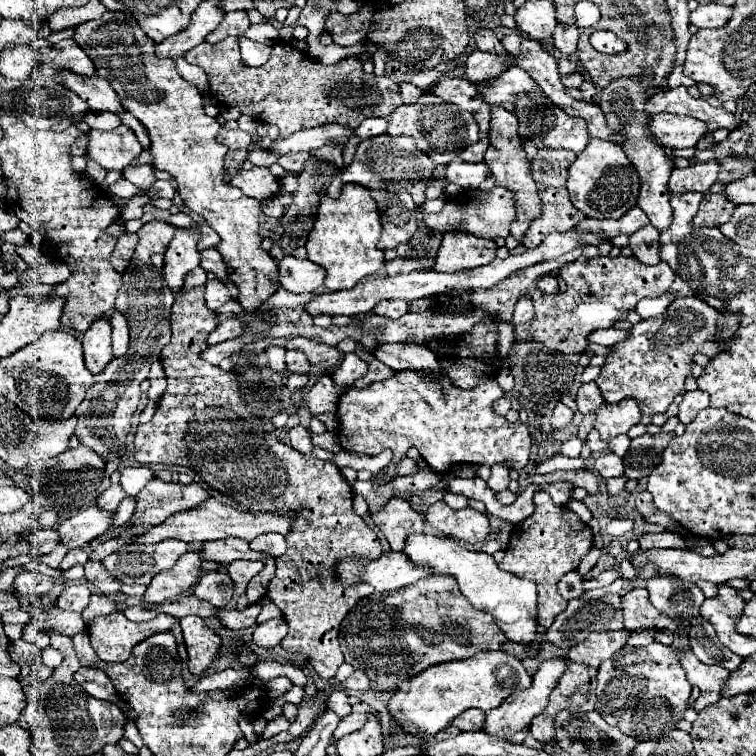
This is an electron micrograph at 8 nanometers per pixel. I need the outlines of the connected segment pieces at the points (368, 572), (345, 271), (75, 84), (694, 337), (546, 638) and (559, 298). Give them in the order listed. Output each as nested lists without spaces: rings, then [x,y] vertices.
[[[387,551],[379,559],[343,559],[337,565],[337,573],[345,583],[367,581],[375,591],[395,591],[405,585],[413,585],[419,579],[433,575],[433,569],[427,565],[413,563],[403,551]]]
[[[345,183],[337,199],[329,197],[327,193],[321,193],[315,225],[305,243],[307,259],[325,267],[327,289],[331,291],[351,289],[359,283],[359,279],[381,271],[385,259],[383,253],[377,249],[379,237],[381,237],[381,217],[369,189],[357,183]]]
[[[59,67],[57,75],[67,89],[75,91],[89,105],[91,111],[111,111],[115,115],[125,113],[119,95],[115,95],[115,91],[107,79],[71,75],[71,71],[67,71],[63,67]]]
[[[683,297],[683,299],[675,299],[663,315],[645,319],[641,323],[635,323],[629,329],[627,339],[619,341],[617,345],[609,347],[609,353],[603,355],[605,357],[605,365],[601,367],[601,375],[597,377],[597,385],[603,393],[603,399],[607,403],[619,403],[623,399],[635,399],[639,409],[645,415],[653,415],[653,413],[665,413],[667,407],[673,403],[673,399],[683,391],[683,381],[685,377],[691,375],[691,367],[695,365],[693,357],[697,355],[697,351],[707,343],[723,343],[727,339],[733,337],[733,333],[737,331],[739,323],[741,323],[741,313],[729,313],[729,311],[719,311],[713,309],[711,305],[707,305],[705,301],[697,299],[697,297]]]
[[[605,595],[605,597],[599,597],[599,599],[591,599],[591,601],[583,601],[583,599],[571,599],[567,609],[563,613],[559,613],[559,617],[555,619],[555,623],[543,631],[543,633],[537,633],[537,639],[533,645],[523,645],[523,643],[513,643],[513,641],[507,641],[501,649],[509,655],[513,655],[515,659],[531,659],[537,655],[537,651],[543,649],[545,643],[553,645],[553,647],[559,647],[559,649],[565,649],[569,651],[575,643],[583,641],[587,637],[587,633],[591,631],[619,631],[623,629],[623,617],[621,617],[621,597],[619,595]]]
[[[579,257],[561,267],[557,275],[567,281],[569,289],[559,295],[533,291],[535,319],[527,325],[515,325],[515,339],[527,341],[533,337],[547,345],[549,351],[561,353],[583,353],[587,347],[585,337],[591,331],[611,327],[613,321],[625,319],[625,315],[645,297],[661,297],[675,279],[675,273],[667,263],[659,261],[655,265],[645,265],[635,257]]]

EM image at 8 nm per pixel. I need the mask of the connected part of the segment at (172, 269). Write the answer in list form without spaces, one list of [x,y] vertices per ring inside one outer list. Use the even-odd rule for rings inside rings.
[[[177,227],[173,241],[165,251],[165,279],[175,297],[183,285],[183,275],[193,271],[201,261],[197,251],[197,241],[201,239],[199,233],[201,231],[197,231],[195,227],[191,229]]]

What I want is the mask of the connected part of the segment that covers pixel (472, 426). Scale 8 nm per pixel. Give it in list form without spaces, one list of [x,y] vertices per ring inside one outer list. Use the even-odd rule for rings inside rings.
[[[441,365],[437,373],[421,373],[421,371],[395,371],[395,375],[387,381],[373,383],[369,389],[355,389],[349,387],[337,405],[339,417],[339,443],[345,451],[359,453],[359,455],[379,455],[385,449],[393,451],[391,463],[383,469],[383,479],[389,481],[397,477],[397,465],[405,457],[409,447],[419,449],[421,457],[427,461],[429,467],[437,473],[447,473],[457,463],[473,463],[473,465],[495,465],[499,461],[509,461],[513,469],[523,469],[529,461],[529,447],[531,436],[527,424],[517,421],[509,423],[505,417],[495,415],[491,403],[503,397],[505,391],[497,383],[493,375],[479,375],[479,383],[473,389],[457,387],[447,369]]]

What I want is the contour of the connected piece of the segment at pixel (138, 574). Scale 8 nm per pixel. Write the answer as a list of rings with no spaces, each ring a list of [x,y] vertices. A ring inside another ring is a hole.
[[[163,539],[155,545],[123,545],[119,551],[107,555],[103,565],[121,583],[149,585],[149,581],[165,569],[171,569],[175,561],[187,553],[189,545],[179,539]]]

